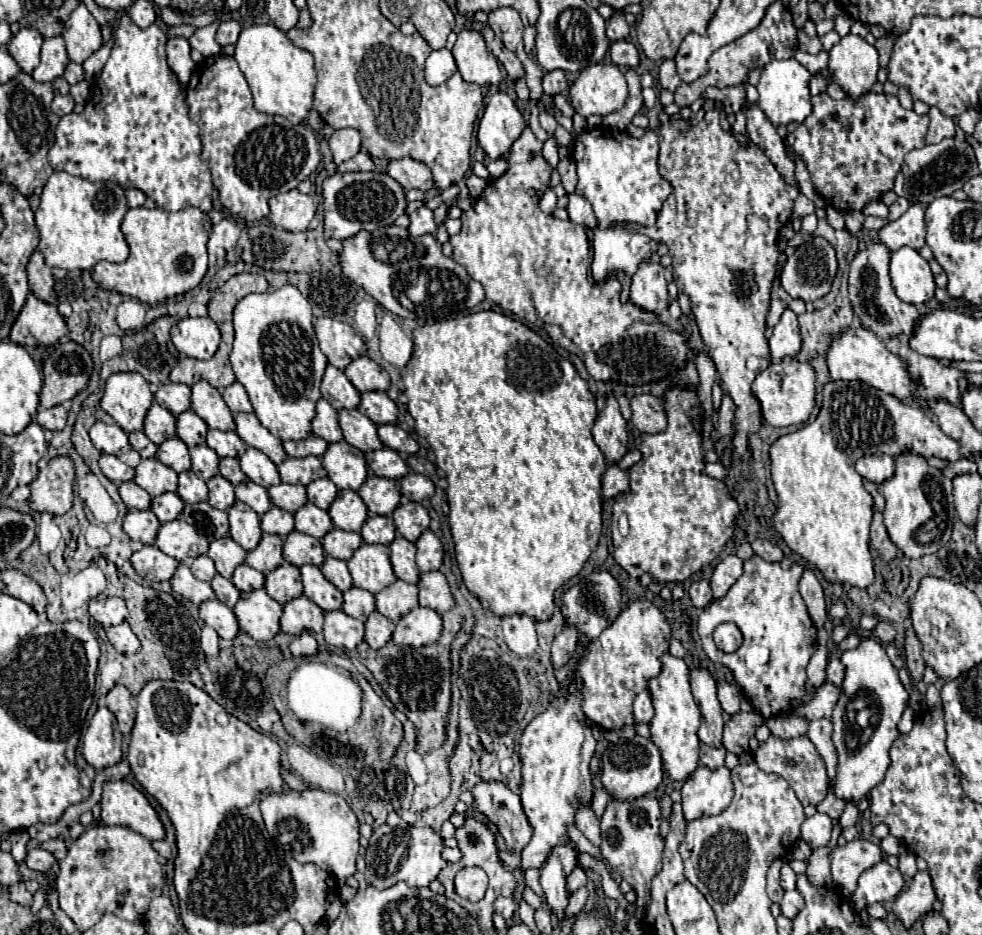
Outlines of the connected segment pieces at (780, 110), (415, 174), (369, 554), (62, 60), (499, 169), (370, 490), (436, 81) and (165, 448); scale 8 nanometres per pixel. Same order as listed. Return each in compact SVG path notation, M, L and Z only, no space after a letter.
M785 59L785 61L769 61L763 67L761 79L757 83L759 91L759 107L767 115L767 119L773 125L787 125L791 121L803 123L811 115L811 95L809 95L809 79L811 73L797 61L797 59Z
M403 157L403 159L393 159L385 165L383 169L389 177L393 177L405 191L417 187L421 191L429 191L433 187L433 179L431 179L431 171L427 169L425 163L415 161L411 157Z
M363 543L347 561L347 567L353 577L353 585L367 589L369 593L379 593L397 579L391 569L387 545Z
M63 37L45 39L43 49L41 49L41 63L33 69L33 79L41 83L55 81L57 77L63 75L67 63L69 63L69 57L65 51Z
M495 159L495 161L487 161L487 171L489 171L489 179L497 179L499 175L505 173L507 169L507 161L505 159Z
M369 475L357 493L367 505L367 509L375 515L389 515L401 503L401 493L395 479Z
M449 49L433 51L425 61L425 81L429 85L443 85L453 73L457 73L457 65L453 53Z
M171 437L169 441L163 441L159 447L157 447L157 459L171 467L173 471L181 473L181 471L187 471L191 467L191 457L189 457L189 449L187 445L179 439L179 437Z

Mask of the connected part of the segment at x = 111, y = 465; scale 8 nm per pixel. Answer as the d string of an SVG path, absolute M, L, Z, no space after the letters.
M103 453L103 455L99 457L99 467L101 467L103 475L105 475L109 481L113 481L113 483L131 481L133 475L135 475L135 471L133 471L129 465L125 465L123 461L119 461L115 455L107 455L107 453Z

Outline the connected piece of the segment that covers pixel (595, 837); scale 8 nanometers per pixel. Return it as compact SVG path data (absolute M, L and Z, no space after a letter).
M579 807L577 815L577 829L593 843L593 845L601 845L601 829L599 829L599 819L593 815L593 811L589 807Z

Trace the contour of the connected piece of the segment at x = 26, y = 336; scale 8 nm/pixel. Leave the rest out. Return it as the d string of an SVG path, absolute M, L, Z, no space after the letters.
M33 291L17 315L9 339L23 347L37 347L37 345L55 345L61 337L69 333L67 321L59 315L55 305L41 301Z

